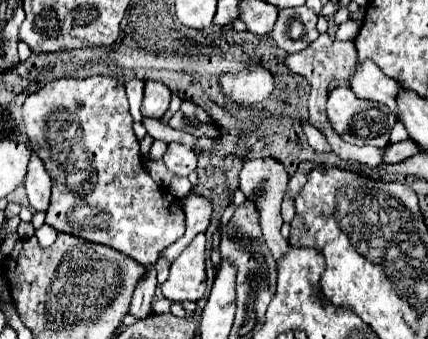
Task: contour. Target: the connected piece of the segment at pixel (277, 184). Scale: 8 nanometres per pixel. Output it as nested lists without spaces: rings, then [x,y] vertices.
[[[263,157],[263,159],[247,159],[241,173],[241,191],[245,193],[245,197],[255,201],[255,207],[259,211],[259,225],[263,229],[263,237],[267,241],[267,247],[271,249],[271,255],[275,259],[279,259],[283,253],[287,253],[287,239],[281,237],[281,203],[283,203],[283,195],[287,191],[287,181],[289,181],[289,173],[285,169],[285,165],[273,157]]]

